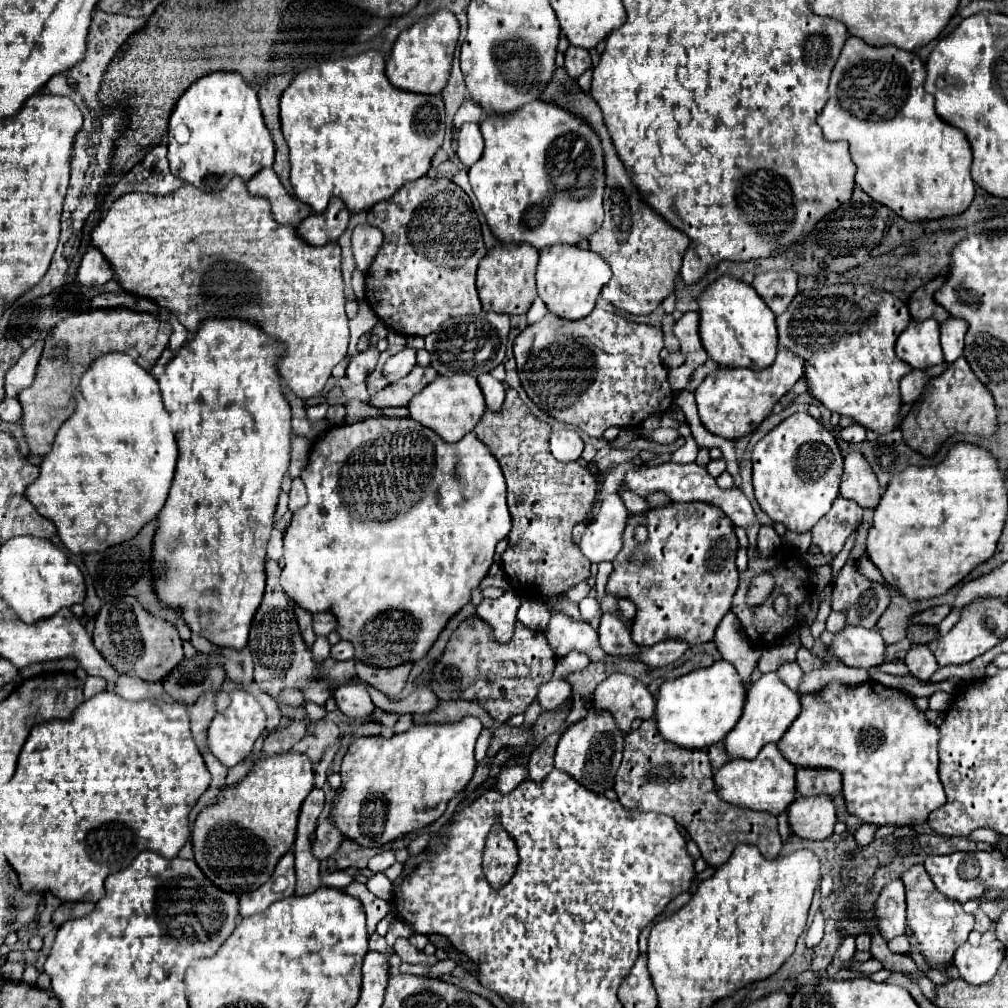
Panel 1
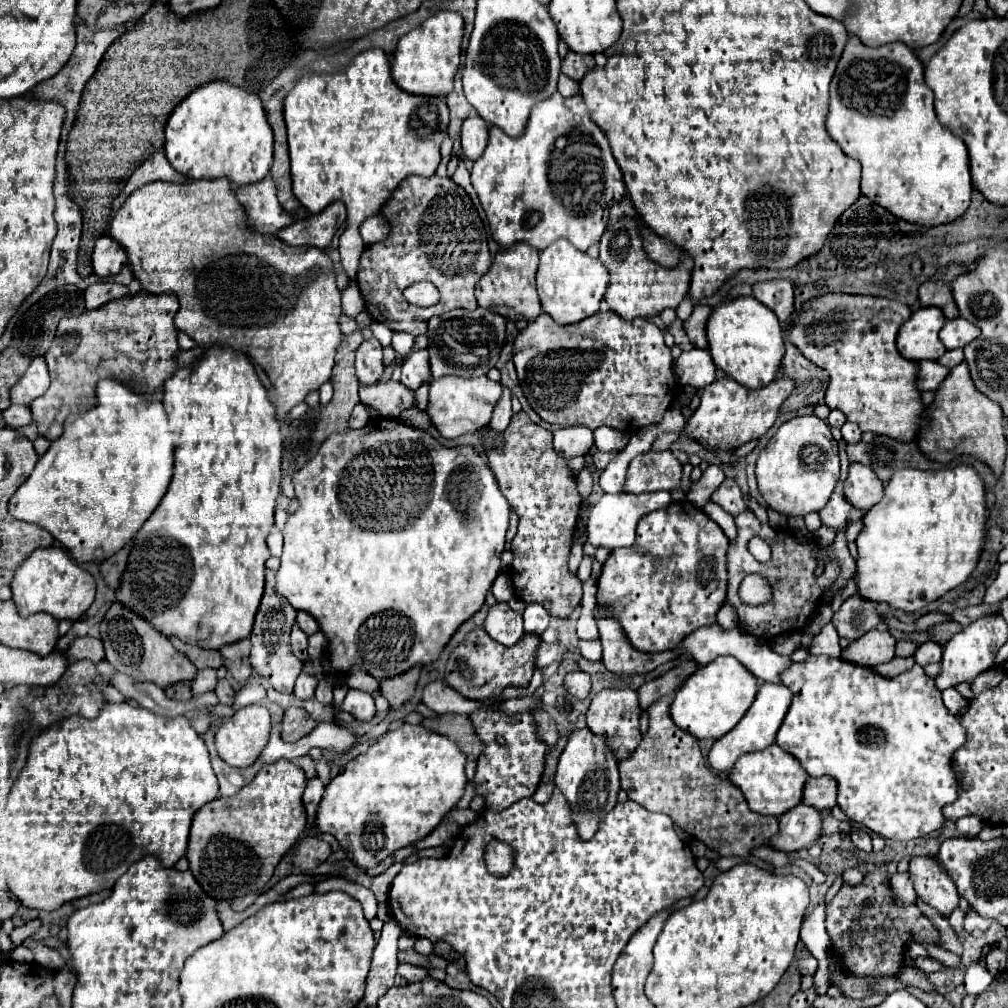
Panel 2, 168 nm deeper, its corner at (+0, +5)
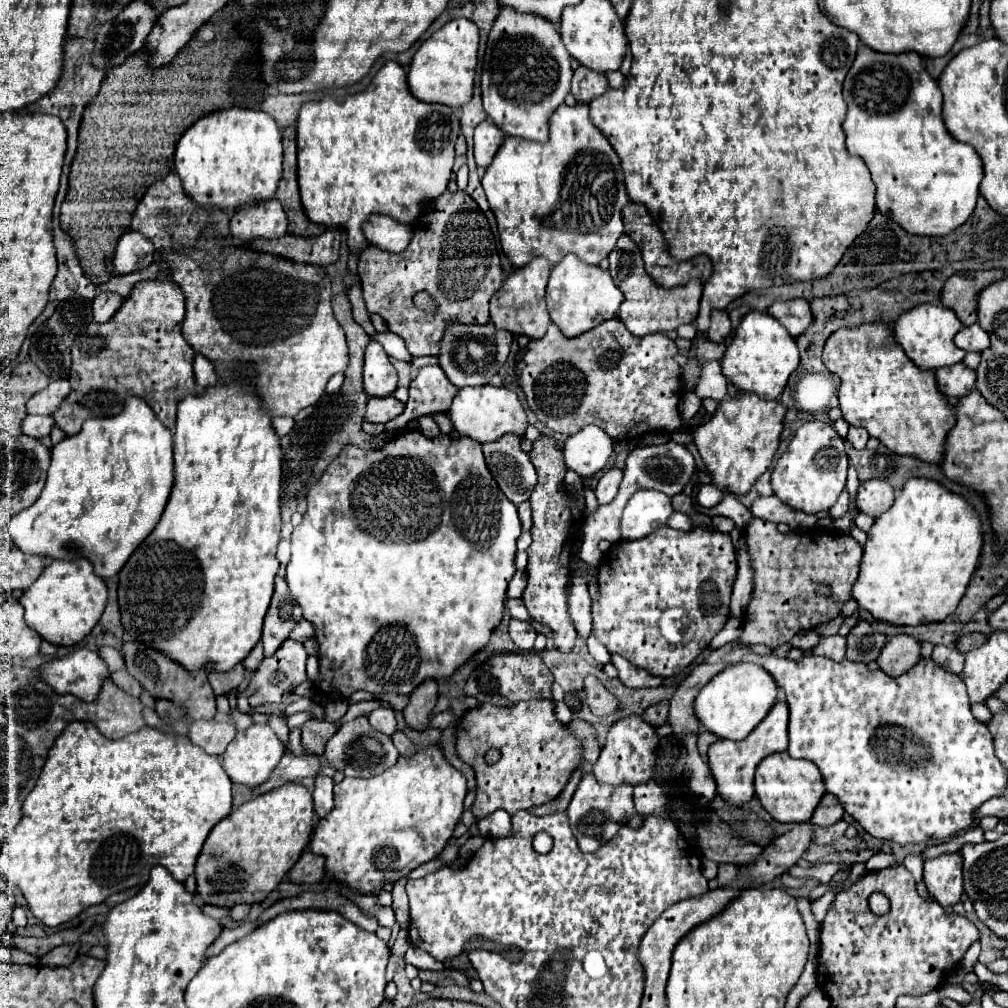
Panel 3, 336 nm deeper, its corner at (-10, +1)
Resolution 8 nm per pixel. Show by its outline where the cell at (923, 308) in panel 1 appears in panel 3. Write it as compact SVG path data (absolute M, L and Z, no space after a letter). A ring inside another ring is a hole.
M976 270L976 272L952 274L940 292L940 300L946 308L956 312L956 316L964 326L970 326L978 320L976 318L978 292L982 290L982 286L988 286L1000 278L1004 278L1002 270Z

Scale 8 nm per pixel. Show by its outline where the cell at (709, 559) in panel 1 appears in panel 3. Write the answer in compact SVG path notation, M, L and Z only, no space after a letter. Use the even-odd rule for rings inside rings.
M662 526L640 542L618 542L612 546L598 568L600 598L592 604L594 632L610 652L616 652L632 664L660 674L676 676L710 644L730 618L728 602L736 580L738 564L730 534L716 528L694 526L690 532Z

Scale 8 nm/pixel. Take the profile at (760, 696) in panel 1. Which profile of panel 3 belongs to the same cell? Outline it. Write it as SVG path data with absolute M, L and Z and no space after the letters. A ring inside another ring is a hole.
M778 700L766 714L766 718L744 740L740 742L718 740L710 746L708 762L720 796L734 806L748 802L754 796L754 770L758 762L768 754L784 752L786 748L788 748L788 704L784 700Z

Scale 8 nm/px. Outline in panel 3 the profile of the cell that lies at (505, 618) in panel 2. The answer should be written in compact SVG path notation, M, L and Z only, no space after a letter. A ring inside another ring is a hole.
M512 618L508 624L508 634L512 638L512 642L520 648L520 650L532 650L534 640L536 640L536 630L532 628L530 622L522 622Z

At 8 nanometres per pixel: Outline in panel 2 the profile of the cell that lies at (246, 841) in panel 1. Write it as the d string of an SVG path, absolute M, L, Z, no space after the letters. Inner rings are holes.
M278 760L274 764L264 766L256 774L256 778L248 786L244 786L238 794L230 798L220 796L196 812L190 830L186 858L190 860L190 872L194 874L196 882L206 890L206 894L210 894L210 898L232 900L248 892L258 892L266 886L280 858L294 846L294 842L306 828L306 812L302 806L304 788L306 788L304 772L290 760Z

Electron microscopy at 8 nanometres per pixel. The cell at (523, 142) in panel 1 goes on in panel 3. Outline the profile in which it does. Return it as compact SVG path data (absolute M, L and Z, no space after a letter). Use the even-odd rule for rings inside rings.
M588 104L558 106L550 116L550 138L544 144L508 136L486 168L482 188L498 222L502 250L516 268L524 266L534 256L544 256L550 264L556 264L568 252L578 254L582 262L600 264L624 232L622 208L630 202L624 172L608 138L590 122Z

